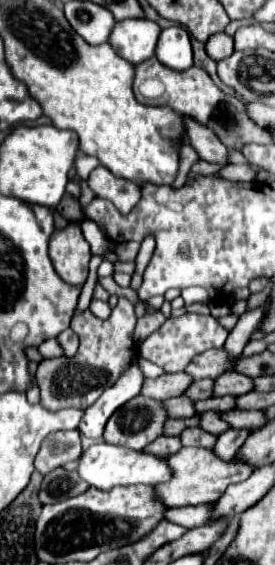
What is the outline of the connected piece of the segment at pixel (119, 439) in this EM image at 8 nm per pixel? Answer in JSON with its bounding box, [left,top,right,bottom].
[103,396,165,450]

